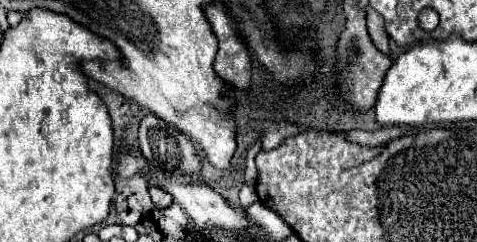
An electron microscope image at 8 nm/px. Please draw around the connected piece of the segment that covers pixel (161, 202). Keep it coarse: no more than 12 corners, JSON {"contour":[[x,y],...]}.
{"contour":[[149,186],[157,208],[171,206],[173,198],[157,186]]}

